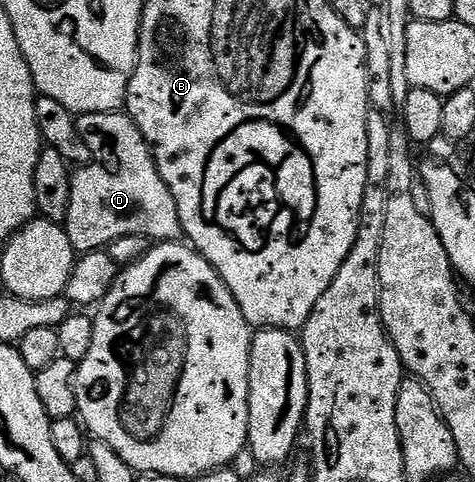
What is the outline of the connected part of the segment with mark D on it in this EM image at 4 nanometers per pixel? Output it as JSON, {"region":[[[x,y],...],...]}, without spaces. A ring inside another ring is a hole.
{"region":[[[127,113],[81,114],[76,123],[82,140],[90,148],[92,161],[83,163],[72,176],[70,212],[66,223],[72,247],[77,252],[103,250],[122,236],[146,236],[156,242],[177,241],[182,231],[176,201],[158,172],[148,141]]]}

